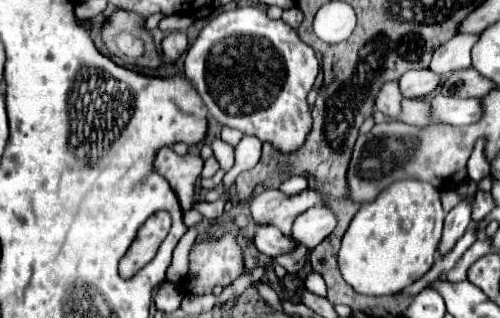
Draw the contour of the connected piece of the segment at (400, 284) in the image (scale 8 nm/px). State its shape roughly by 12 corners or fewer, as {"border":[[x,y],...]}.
{"border":[[397,181],[353,217],[339,251],[363,295],[395,295],[435,261],[445,211]]}

